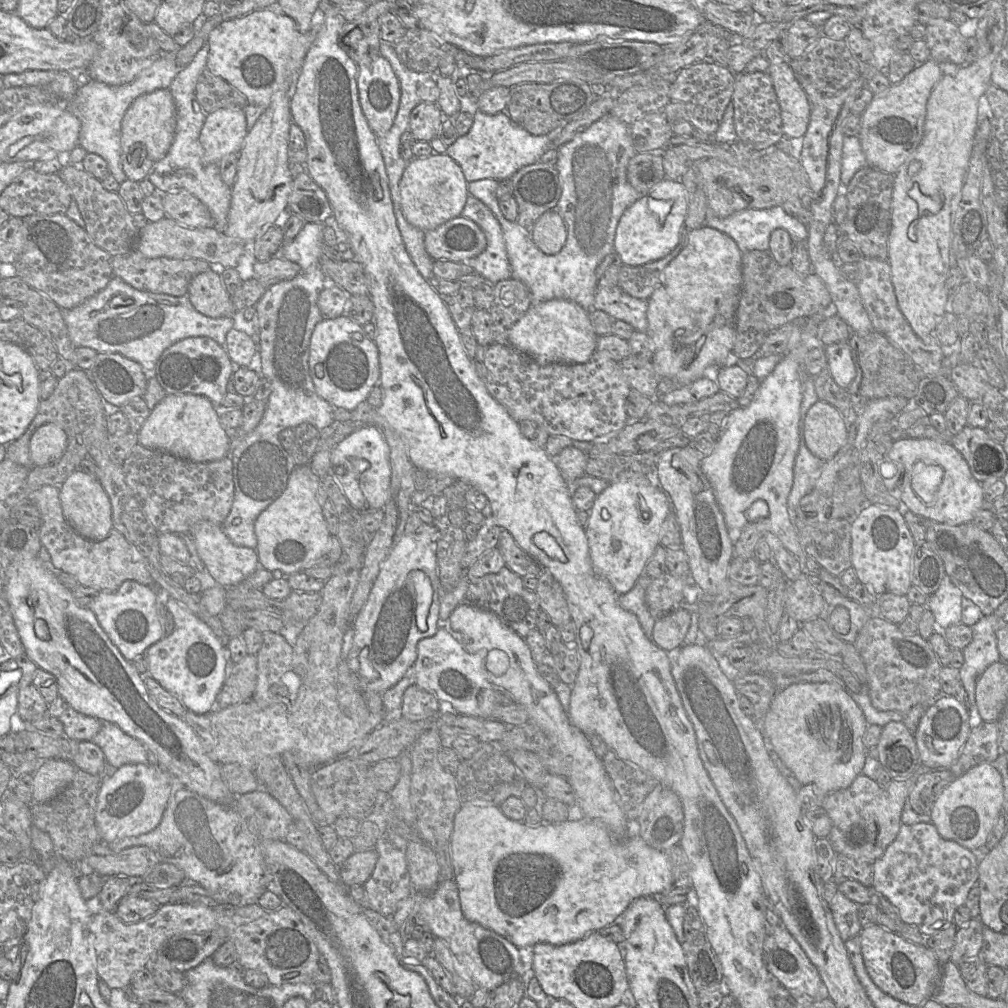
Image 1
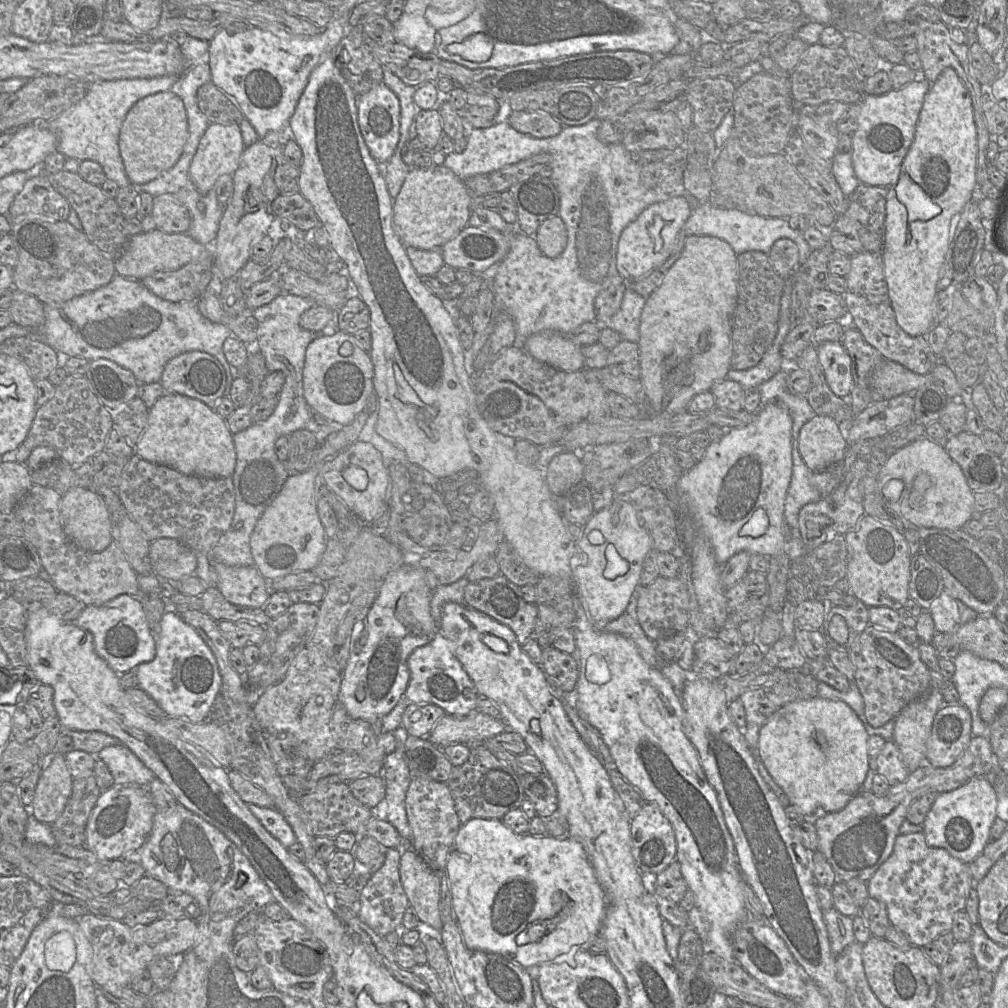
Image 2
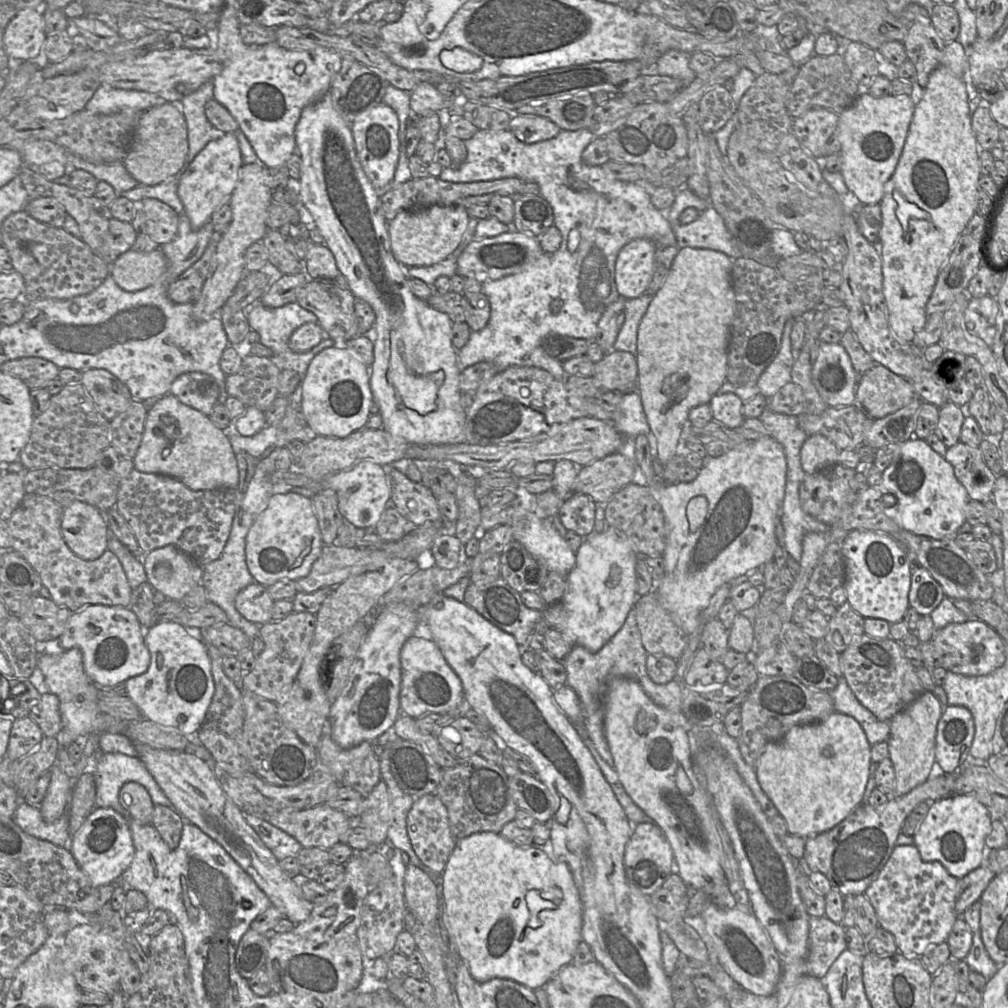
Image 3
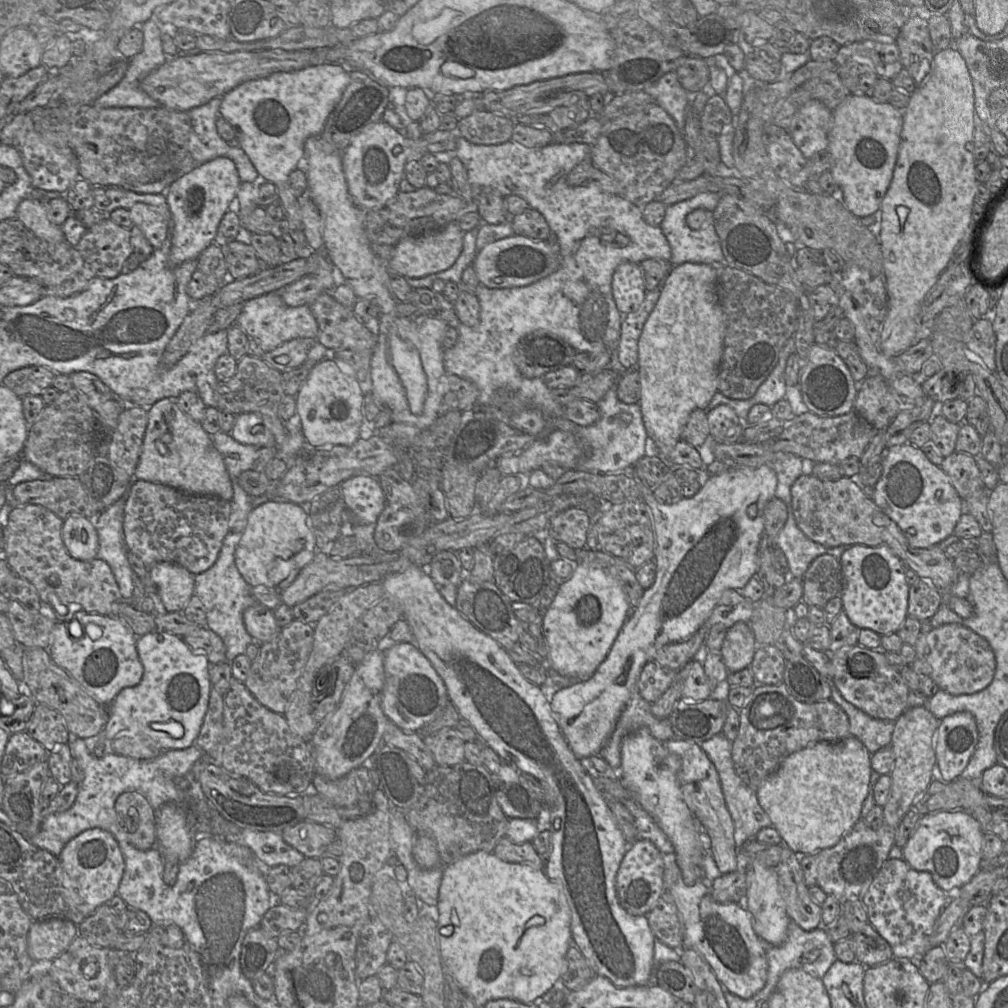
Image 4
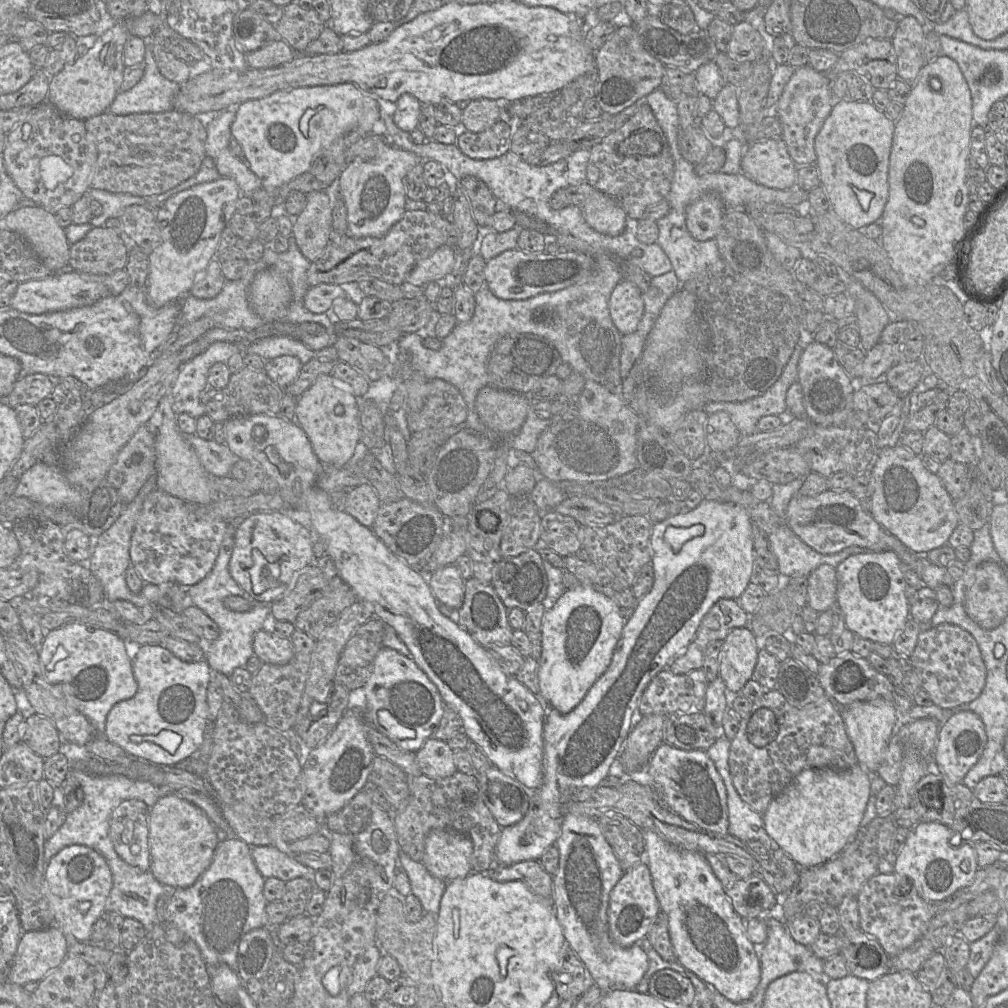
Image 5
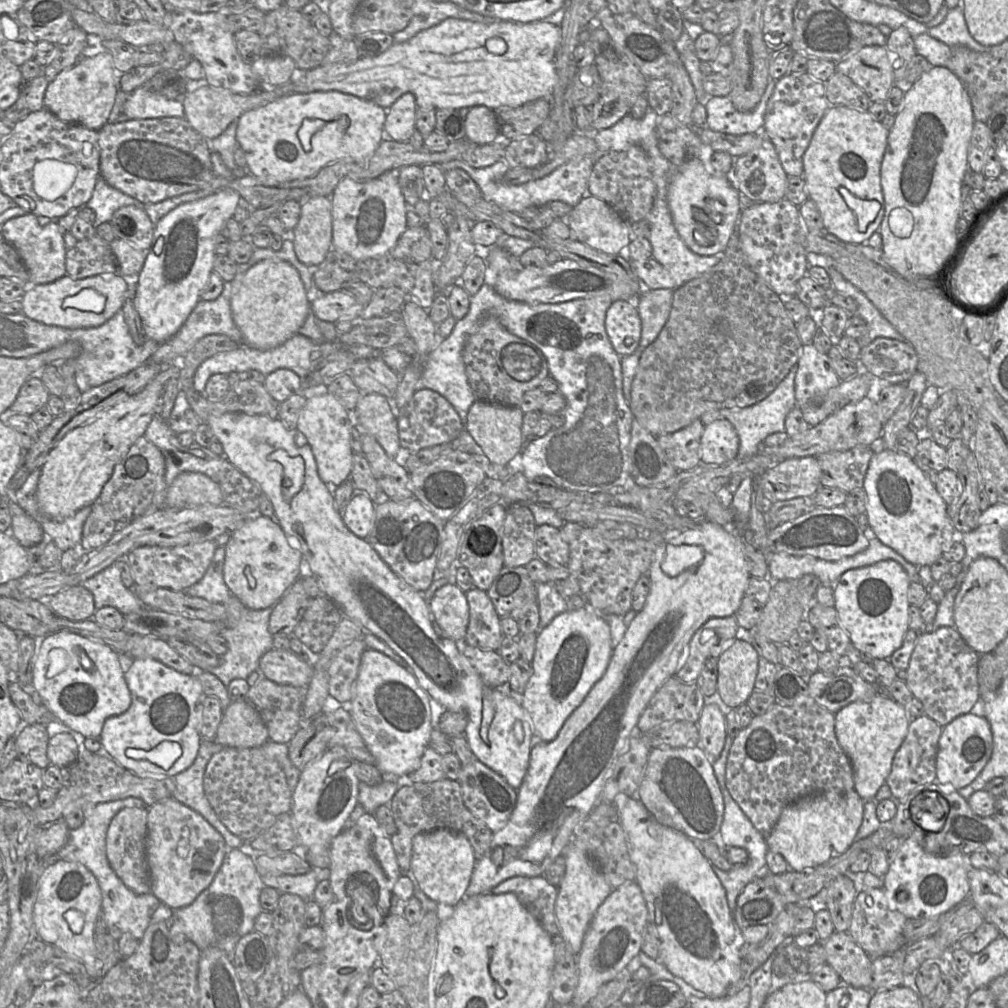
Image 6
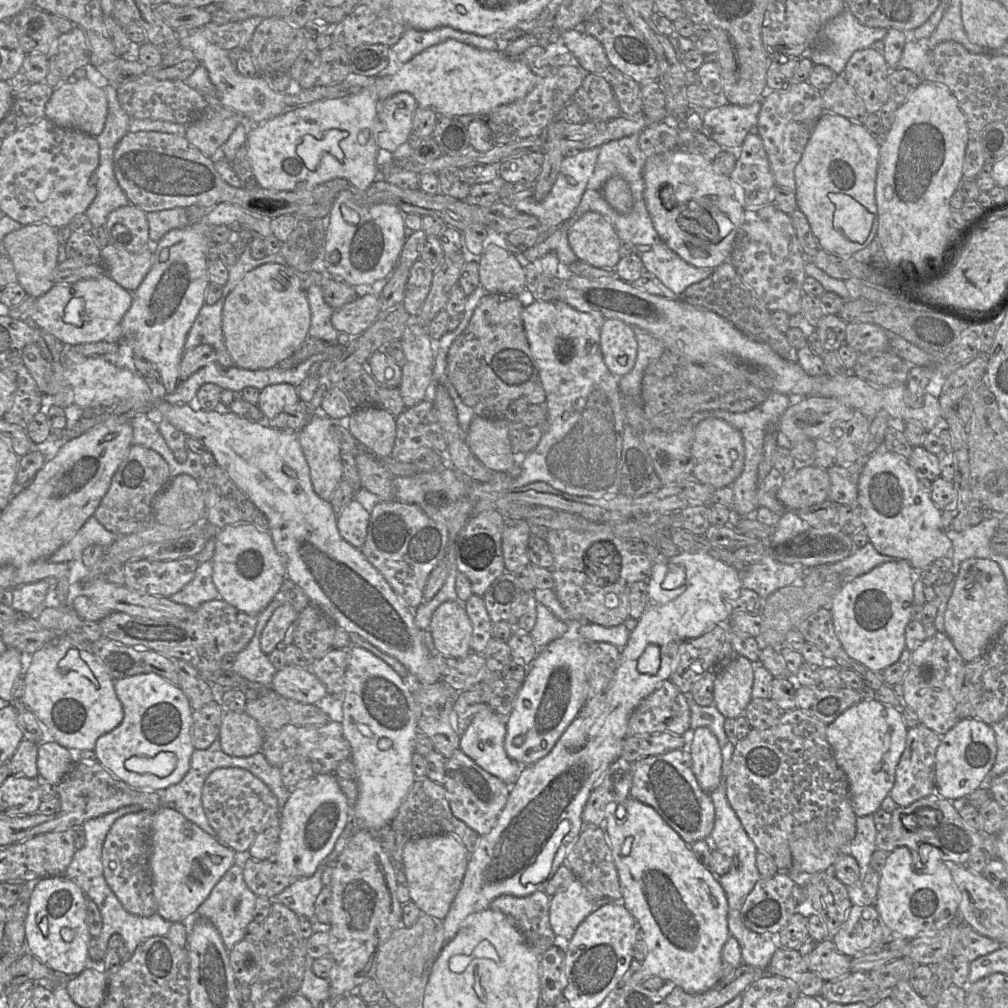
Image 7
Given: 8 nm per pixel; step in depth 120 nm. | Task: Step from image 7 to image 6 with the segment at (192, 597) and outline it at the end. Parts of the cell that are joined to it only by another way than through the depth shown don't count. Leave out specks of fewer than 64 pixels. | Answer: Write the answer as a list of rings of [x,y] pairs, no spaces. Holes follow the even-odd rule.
[[[217,546],[212,561],[204,576],[183,592],[191,597],[198,597],[215,603],[225,603],[230,598],[240,600],[231,593],[224,582],[223,565],[225,560],[225,546]]]

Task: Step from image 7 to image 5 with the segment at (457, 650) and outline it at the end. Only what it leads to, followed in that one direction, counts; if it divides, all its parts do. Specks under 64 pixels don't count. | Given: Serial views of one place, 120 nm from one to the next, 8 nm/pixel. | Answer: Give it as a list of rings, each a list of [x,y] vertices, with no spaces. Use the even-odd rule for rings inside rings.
[[[456,564],[438,568],[427,580],[438,603],[458,610],[464,600],[464,582]]]

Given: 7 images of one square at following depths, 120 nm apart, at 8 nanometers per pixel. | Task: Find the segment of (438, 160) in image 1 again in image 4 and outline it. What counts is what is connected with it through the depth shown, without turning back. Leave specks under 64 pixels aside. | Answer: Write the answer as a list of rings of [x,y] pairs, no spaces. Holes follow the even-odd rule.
[[[452,221],[439,230],[405,238],[395,245],[392,257],[388,262],[388,270],[391,273],[411,278],[424,277],[444,271],[457,260],[462,250],[464,234],[465,232],[458,224]]]

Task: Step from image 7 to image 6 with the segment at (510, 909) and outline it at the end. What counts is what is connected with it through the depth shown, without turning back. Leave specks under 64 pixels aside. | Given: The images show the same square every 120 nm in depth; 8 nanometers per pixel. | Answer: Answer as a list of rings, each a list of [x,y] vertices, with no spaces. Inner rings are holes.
[[[544,875],[514,876],[502,881],[491,892],[516,894],[521,904],[536,918],[552,939],[560,934],[555,914],[558,887],[550,884]]]

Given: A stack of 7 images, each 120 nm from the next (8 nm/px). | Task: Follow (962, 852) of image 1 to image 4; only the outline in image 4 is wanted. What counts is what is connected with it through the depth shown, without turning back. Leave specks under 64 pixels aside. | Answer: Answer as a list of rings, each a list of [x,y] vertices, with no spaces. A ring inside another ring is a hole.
[[[888,858],[863,893],[861,901],[870,925],[889,943],[893,953],[892,958],[917,960],[930,950],[929,935],[949,901],[949,893],[939,888],[928,872],[913,869],[903,858]]]

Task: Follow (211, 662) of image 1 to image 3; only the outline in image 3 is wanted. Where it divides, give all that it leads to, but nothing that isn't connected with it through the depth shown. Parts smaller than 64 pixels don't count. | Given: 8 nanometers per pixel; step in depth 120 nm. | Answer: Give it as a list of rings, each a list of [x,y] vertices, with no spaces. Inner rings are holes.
[[[177,620],[155,623],[144,631],[144,640],[150,652],[150,664],[143,674],[126,681],[126,695],[139,708],[143,718],[186,737],[195,736],[215,691],[205,643]]]

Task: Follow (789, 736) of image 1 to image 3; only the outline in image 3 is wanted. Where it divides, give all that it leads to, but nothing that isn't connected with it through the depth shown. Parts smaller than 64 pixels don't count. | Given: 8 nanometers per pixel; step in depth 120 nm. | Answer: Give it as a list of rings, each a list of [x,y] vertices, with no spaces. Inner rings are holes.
[[[838,711],[821,722],[794,726],[778,741],[766,744],[754,769],[761,789],[785,820],[788,834],[808,838],[828,831],[862,804],[870,748],[861,725]]]

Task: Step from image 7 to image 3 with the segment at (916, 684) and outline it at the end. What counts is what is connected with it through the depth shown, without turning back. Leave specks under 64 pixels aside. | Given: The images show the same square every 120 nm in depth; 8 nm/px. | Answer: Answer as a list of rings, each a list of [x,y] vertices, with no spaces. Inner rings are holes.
[[[974,617],[963,623],[948,624],[935,632],[931,642],[939,653],[939,666],[953,673],[965,676],[987,675],[1005,662],[1004,640],[992,627]]]

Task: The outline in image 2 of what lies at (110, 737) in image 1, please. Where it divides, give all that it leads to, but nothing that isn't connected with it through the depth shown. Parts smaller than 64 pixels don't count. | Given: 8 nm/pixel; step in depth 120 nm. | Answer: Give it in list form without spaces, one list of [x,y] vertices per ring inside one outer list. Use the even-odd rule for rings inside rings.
[[[122,743],[103,748],[97,757],[107,765],[114,785],[135,784],[148,788],[154,778],[144,763]]]

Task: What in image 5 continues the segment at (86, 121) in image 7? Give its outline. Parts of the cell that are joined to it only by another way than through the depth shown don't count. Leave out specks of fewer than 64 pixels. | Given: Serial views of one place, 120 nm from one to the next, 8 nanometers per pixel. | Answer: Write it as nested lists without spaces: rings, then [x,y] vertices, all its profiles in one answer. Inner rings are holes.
[[[116,21],[102,35],[98,36],[92,48],[84,55],[66,65],[50,79],[47,102],[61,113],[85,121],[108,111],[120,91],[123,78],[123,52],[129,34],[124,21]]]

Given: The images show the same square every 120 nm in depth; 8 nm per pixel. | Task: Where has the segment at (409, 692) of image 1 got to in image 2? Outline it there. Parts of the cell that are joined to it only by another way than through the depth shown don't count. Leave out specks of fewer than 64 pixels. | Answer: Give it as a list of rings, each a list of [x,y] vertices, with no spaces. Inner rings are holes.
[[[408,702],[401,717],[401,727],[404,727],[409,735],[427,737],[436,722],[446,713],[435,704],[416,704]]]

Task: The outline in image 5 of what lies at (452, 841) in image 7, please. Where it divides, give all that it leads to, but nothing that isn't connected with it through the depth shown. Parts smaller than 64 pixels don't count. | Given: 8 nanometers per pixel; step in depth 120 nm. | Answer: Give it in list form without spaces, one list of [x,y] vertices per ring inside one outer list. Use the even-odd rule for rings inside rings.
[[[434,830],[425,838],[422,863],[434,877],[446,883],[471,873],[471,840],[452,830]]]

